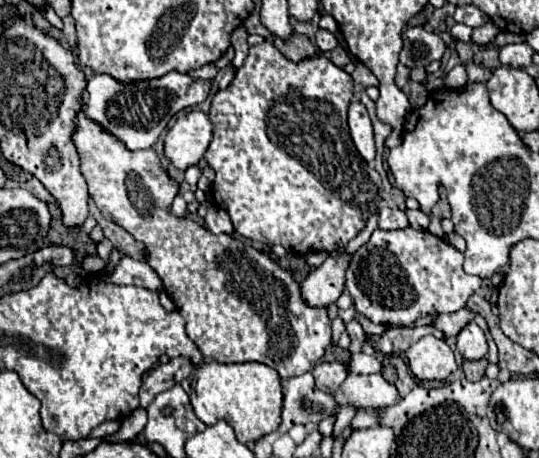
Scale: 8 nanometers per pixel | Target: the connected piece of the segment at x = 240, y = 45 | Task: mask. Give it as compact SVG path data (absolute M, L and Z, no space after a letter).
M241 27L241 29L235 29L235 31L231 33L231 45L233 45L233 49L235 49L235 57L233 57L231 65L233 65L235 69L239 69L239 67L243 65L243 61L245 61L245 57L247 57L247 51L249 51L247 31L245 31L243 27Z

